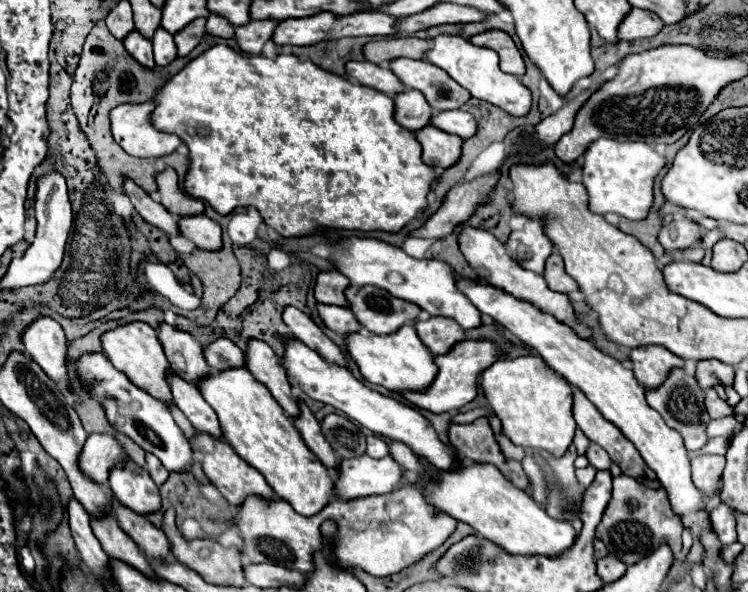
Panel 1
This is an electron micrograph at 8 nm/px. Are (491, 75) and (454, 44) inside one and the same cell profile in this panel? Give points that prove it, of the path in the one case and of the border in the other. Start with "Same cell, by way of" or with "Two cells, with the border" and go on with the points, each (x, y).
Same cell, by way of (473, 56)

